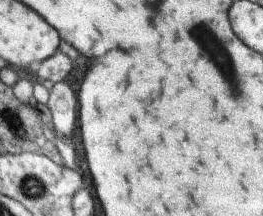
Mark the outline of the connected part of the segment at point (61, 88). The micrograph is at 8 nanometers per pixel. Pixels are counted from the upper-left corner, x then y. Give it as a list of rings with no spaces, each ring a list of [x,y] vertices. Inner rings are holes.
[[[64,82],[55,83],[50,91],[47,103],[49,111],[53,116],[50,131],[53,136],[72,137],[77,121],[77,99],[70,85]]]

